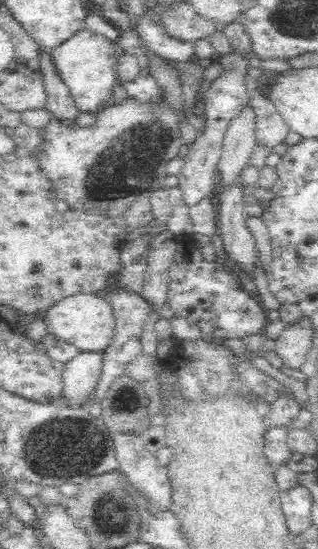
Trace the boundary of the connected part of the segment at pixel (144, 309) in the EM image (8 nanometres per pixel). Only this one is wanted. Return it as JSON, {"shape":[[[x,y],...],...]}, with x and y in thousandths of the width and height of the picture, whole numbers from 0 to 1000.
{"shape":[[[374,472],[374,479],[336,497],[336,508],[330,508],[330,515],[336,515],[336,534],[330,534],[327,543],[355,561],[365,577],[365,594],[358,599],[362,614],[355,616],[355,625],[318,643],[321,679],[318,692],[311,694],[314,701],[305,701],[305,727],[299,727],[299,732],[330,721],[330,716],[368,687],[393,683],[396,667],[412,659],[412,654],[447,645],[447,628],[437,614],[443,614],[450,592],[469,583],[472,563],[456,543],[390,515],[393,488],[393,485],[377,481]]]}

